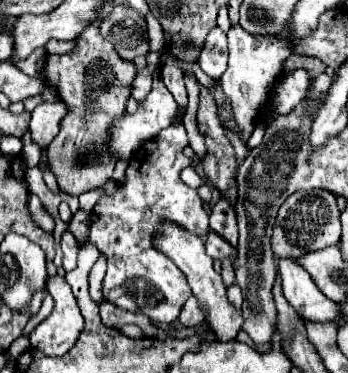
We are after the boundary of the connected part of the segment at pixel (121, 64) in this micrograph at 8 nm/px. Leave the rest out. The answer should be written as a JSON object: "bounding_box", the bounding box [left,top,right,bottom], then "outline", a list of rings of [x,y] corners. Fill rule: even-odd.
{"bounding_box":[43,24,135,196],"outline":[[[91,24],[81,32],[79,44],[73,52],[47,56],[43,68],[45,84],[51,86],[59,100],[67,106],[67,114],[59,124],[59,134],[47,146],[49,166],[59,182],[61,192],[79,196],[91,188],[101,186],[113,176],[117,156],[111,150],[111,128],[113,122],[125,114],[135,76],[135,64],[117,56],[113,44],[101,38],[97,24]],[[89,104],[91,112],[87,116],[85,108],[89,108]]]}

